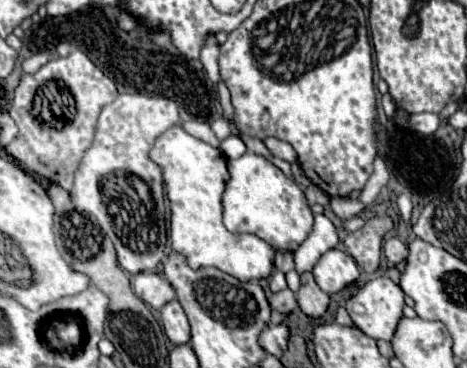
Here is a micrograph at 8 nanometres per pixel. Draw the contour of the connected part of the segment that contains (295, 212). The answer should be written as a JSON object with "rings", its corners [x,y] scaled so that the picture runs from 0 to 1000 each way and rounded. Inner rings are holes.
{"rings":[[[527,413],[505,435],[484,440],[493,489],[475,533],[480,554],[480,614],[501,630],[535,630],[570,652],[587,679],[630,685],[668,625],[668,571],[655,549],[651,522],[634,495],[612,484],[600,457],[591,457],[565,424]]]}

